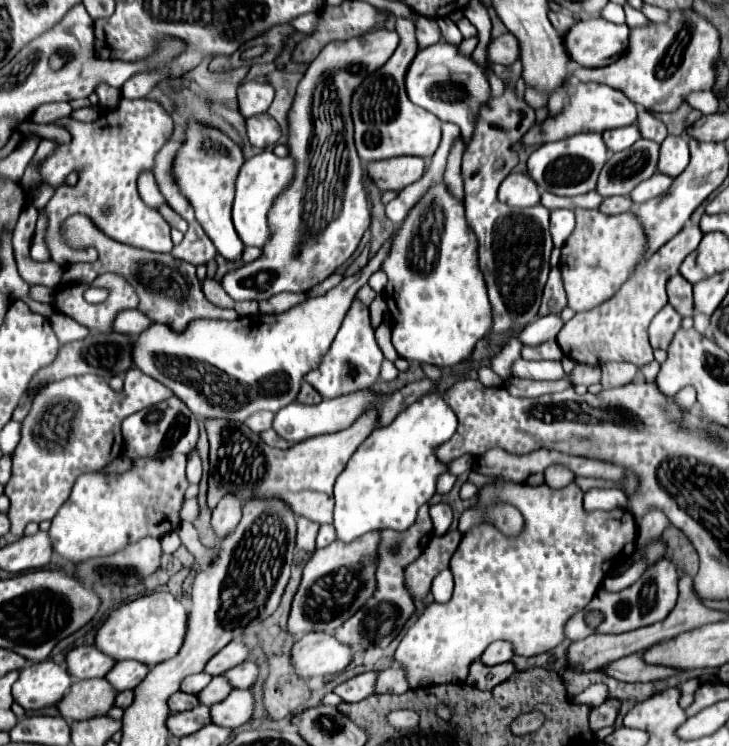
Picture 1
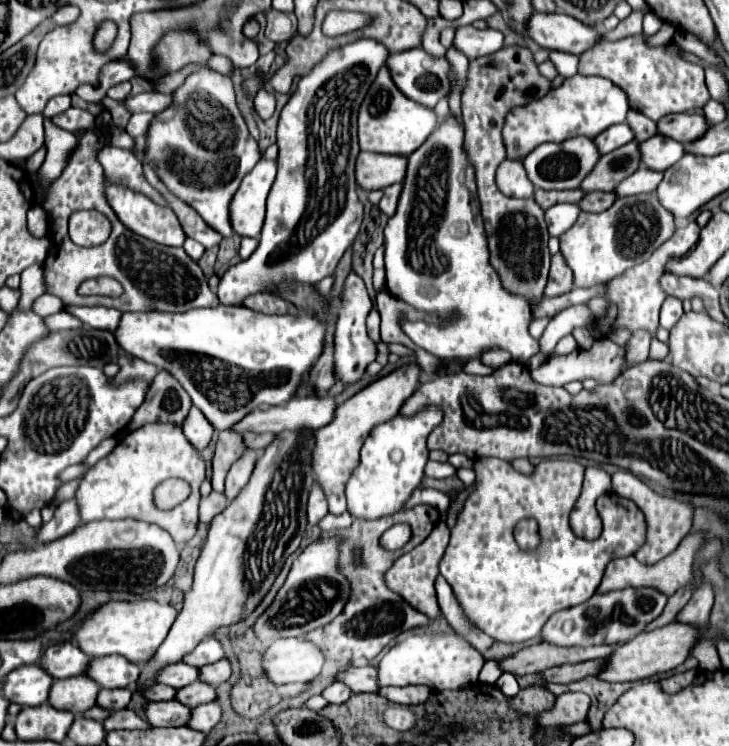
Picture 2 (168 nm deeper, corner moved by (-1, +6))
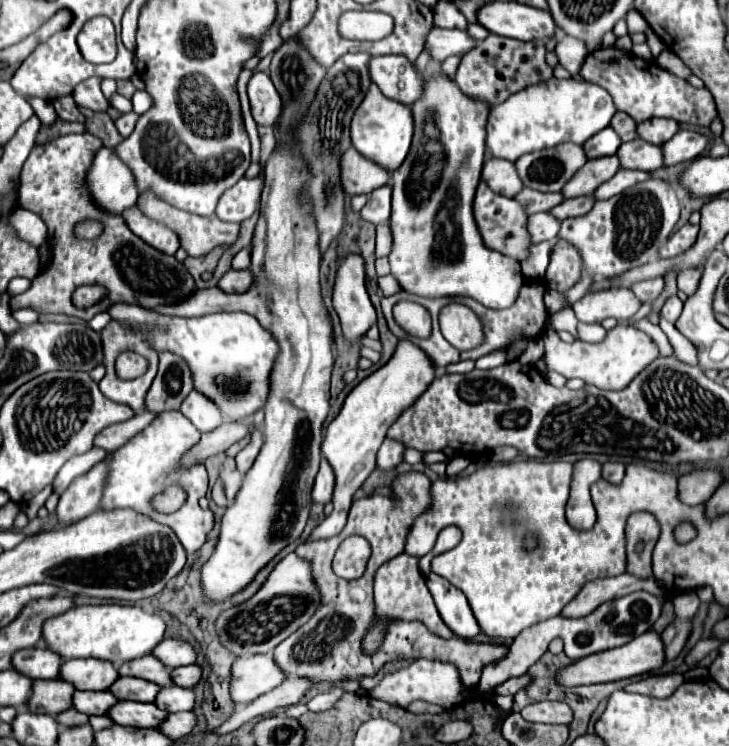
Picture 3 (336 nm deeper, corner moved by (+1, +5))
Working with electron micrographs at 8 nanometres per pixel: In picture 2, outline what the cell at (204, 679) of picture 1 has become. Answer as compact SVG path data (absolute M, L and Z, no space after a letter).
M184 662L172 664L172 666L164 668L164 672L158 674L158 682L172 686L172 688L182 688L182 686L188 686L196 680L200 680L200 670L190 664L184 664Z

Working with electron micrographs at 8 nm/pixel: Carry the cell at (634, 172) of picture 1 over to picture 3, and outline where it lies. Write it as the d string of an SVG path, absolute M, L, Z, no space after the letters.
M598 157L598 159L590 159L586 161L586 165L582 169L578 169L578 173L574 173L574 177L562 187L562 195L566 199L570 197L580 197L580 195L592 195L594 189L608 181L616 171L620 169L618 157Z

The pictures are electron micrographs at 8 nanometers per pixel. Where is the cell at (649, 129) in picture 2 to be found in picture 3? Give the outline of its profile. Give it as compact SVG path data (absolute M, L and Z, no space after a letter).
M616 113L612 117L612 121L610 121L610 127L616 129L616 133L618 133L618 137L622 141L636 139L636 121L626 113Z

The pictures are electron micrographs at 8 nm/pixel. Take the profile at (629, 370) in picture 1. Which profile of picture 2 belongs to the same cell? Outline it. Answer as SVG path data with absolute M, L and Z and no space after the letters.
M634 332L630 336L630 340L624 344L626 348L626 362L628 362L628 368L634 366L634 364L640 364L642 360L648 358L648 348L650 348L650 334L648 332Z

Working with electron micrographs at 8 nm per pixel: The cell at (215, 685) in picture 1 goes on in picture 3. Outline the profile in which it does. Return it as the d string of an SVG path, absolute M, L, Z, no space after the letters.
M168 685L166 689L160 689L158 697L154 699L154 705L158 705L160 709L166 709L168 713L192 711L192 707L194 707L194 693L192 693L192 689L186 689L186 687Z

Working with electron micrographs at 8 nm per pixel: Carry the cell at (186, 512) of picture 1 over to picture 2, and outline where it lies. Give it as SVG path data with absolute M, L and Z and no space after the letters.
M210 492L208 496L200 498L200 522L208 524L216 514L220 514L226 508L226 498L220 492Z

